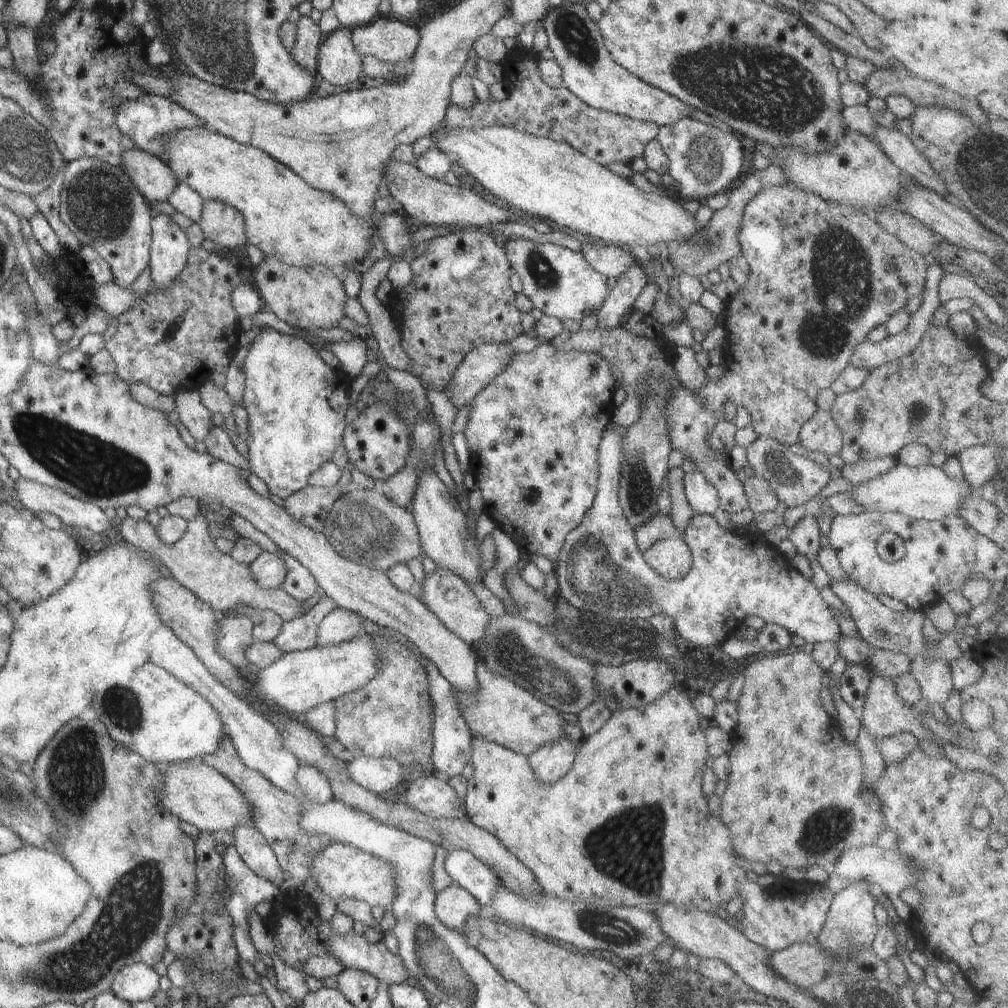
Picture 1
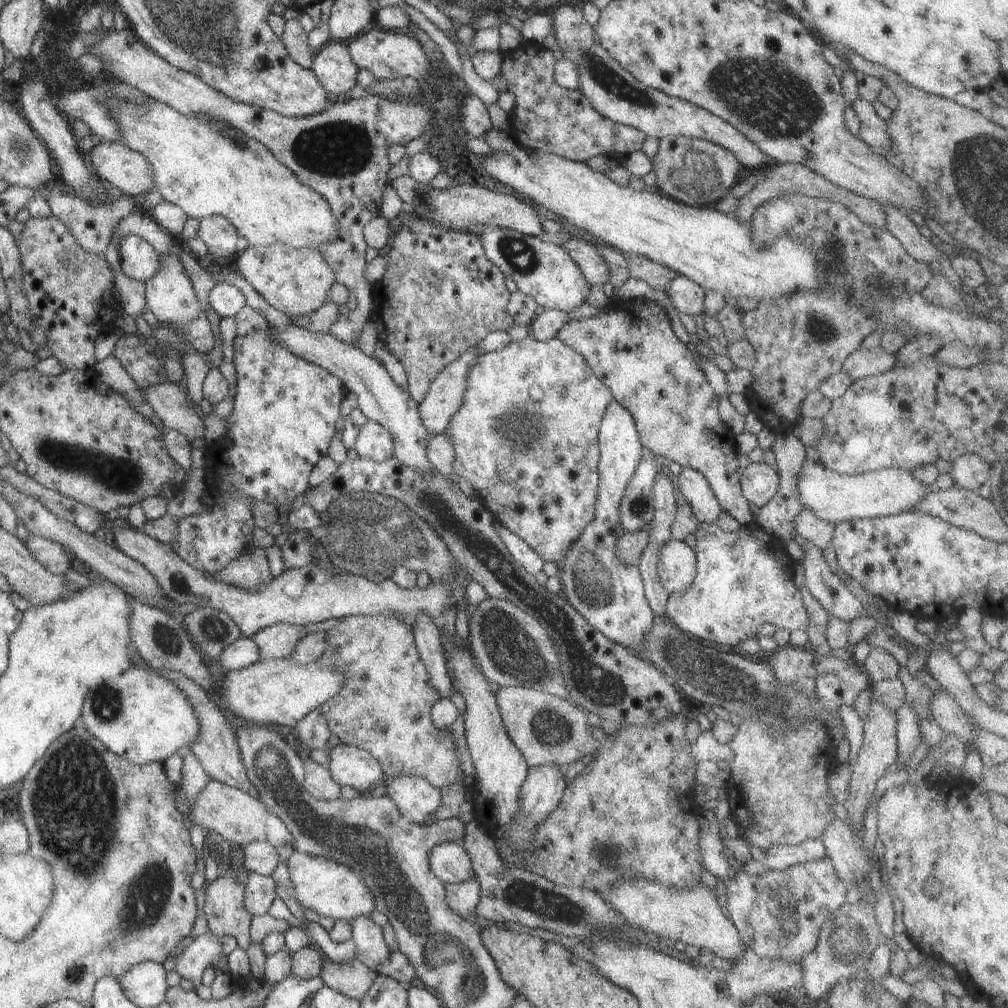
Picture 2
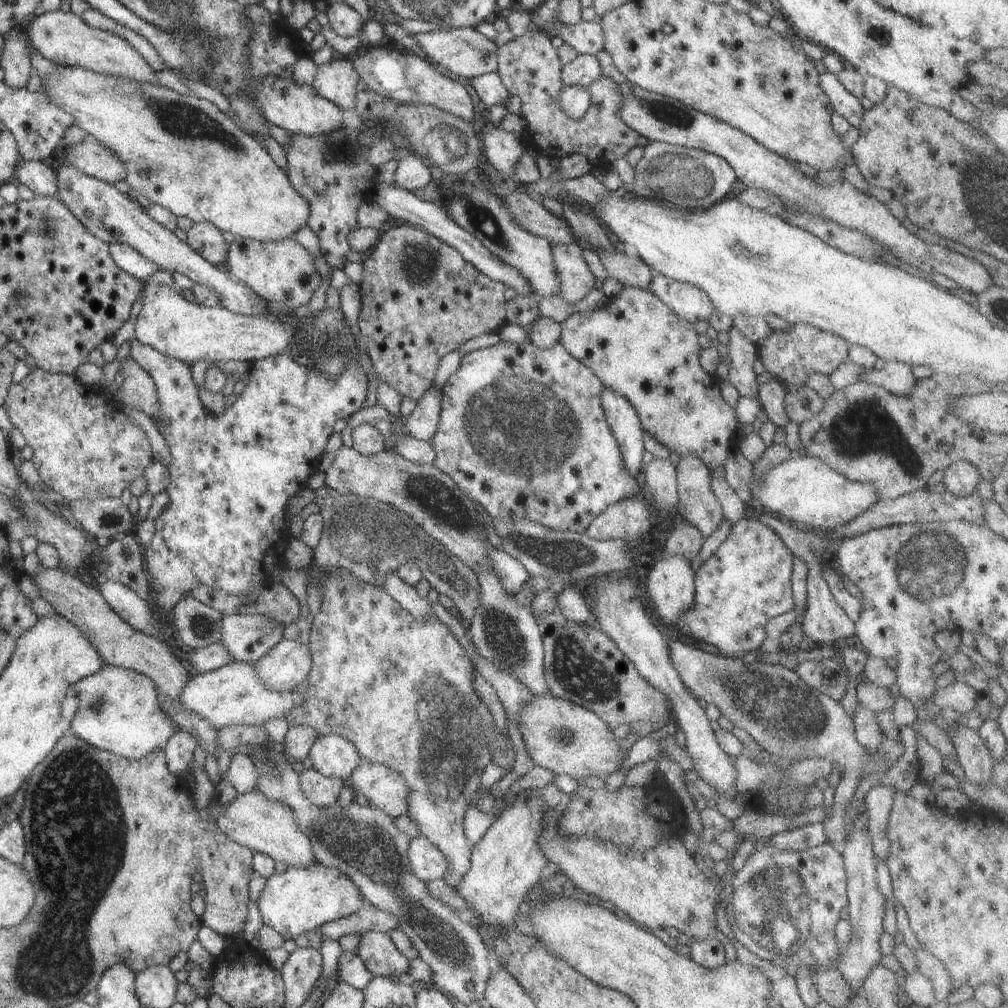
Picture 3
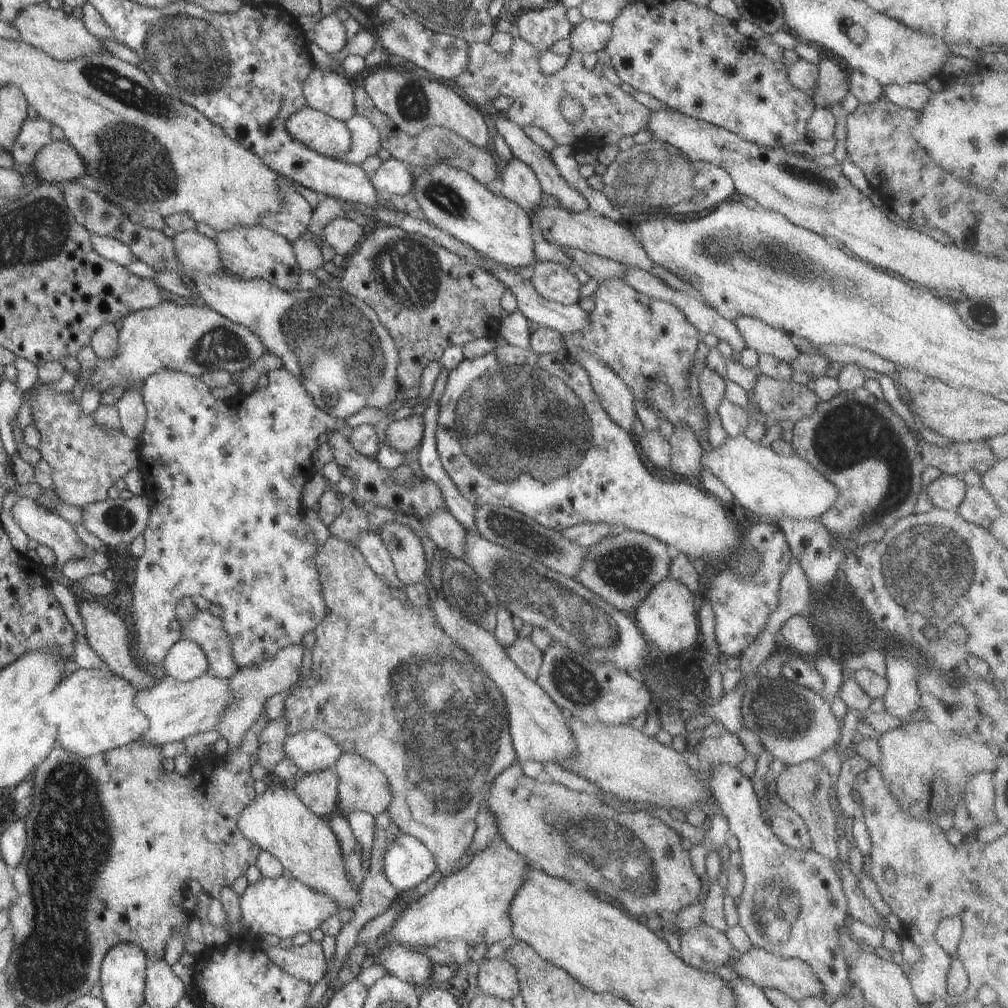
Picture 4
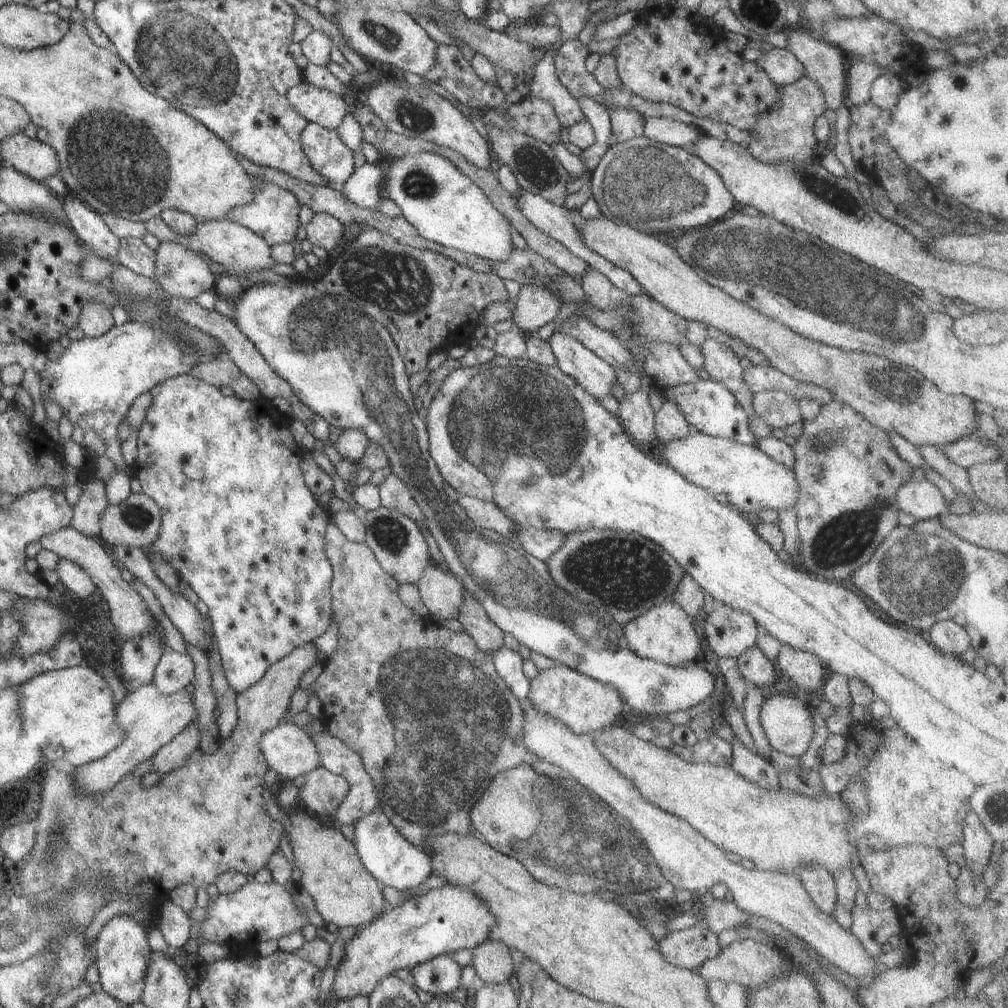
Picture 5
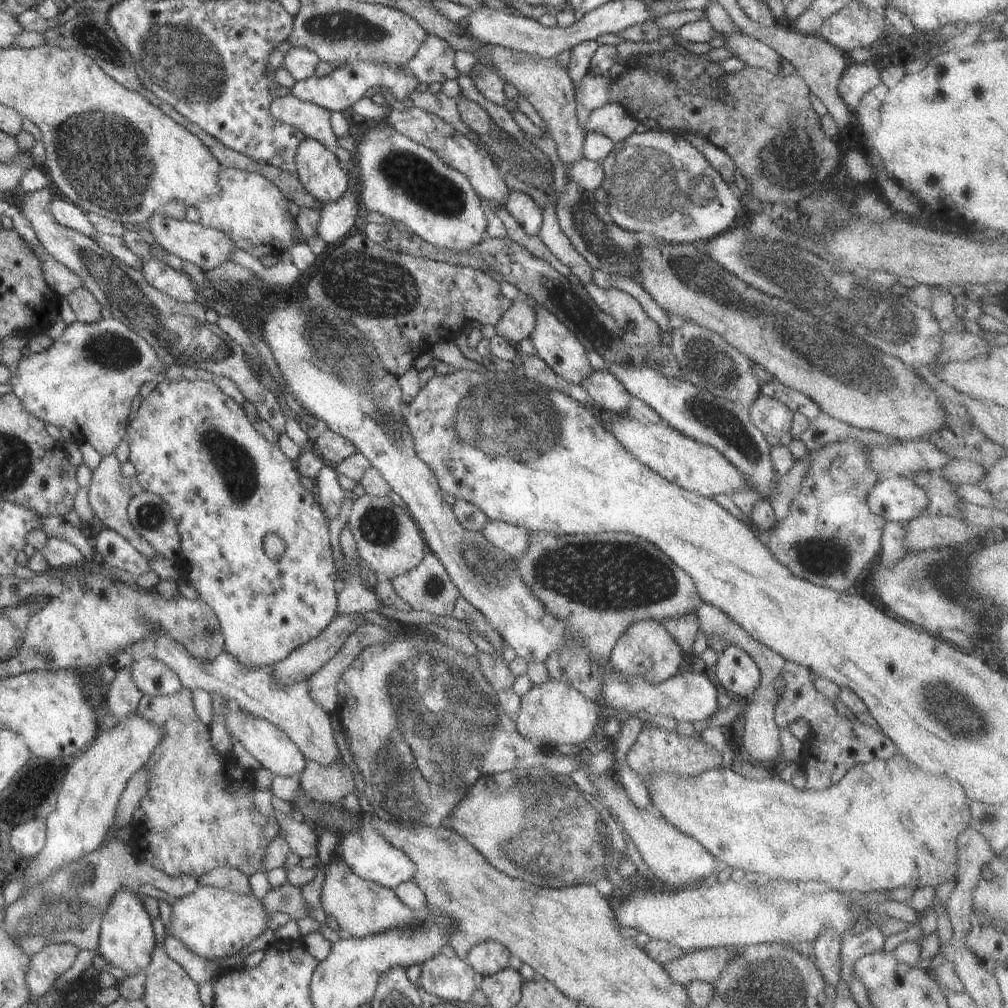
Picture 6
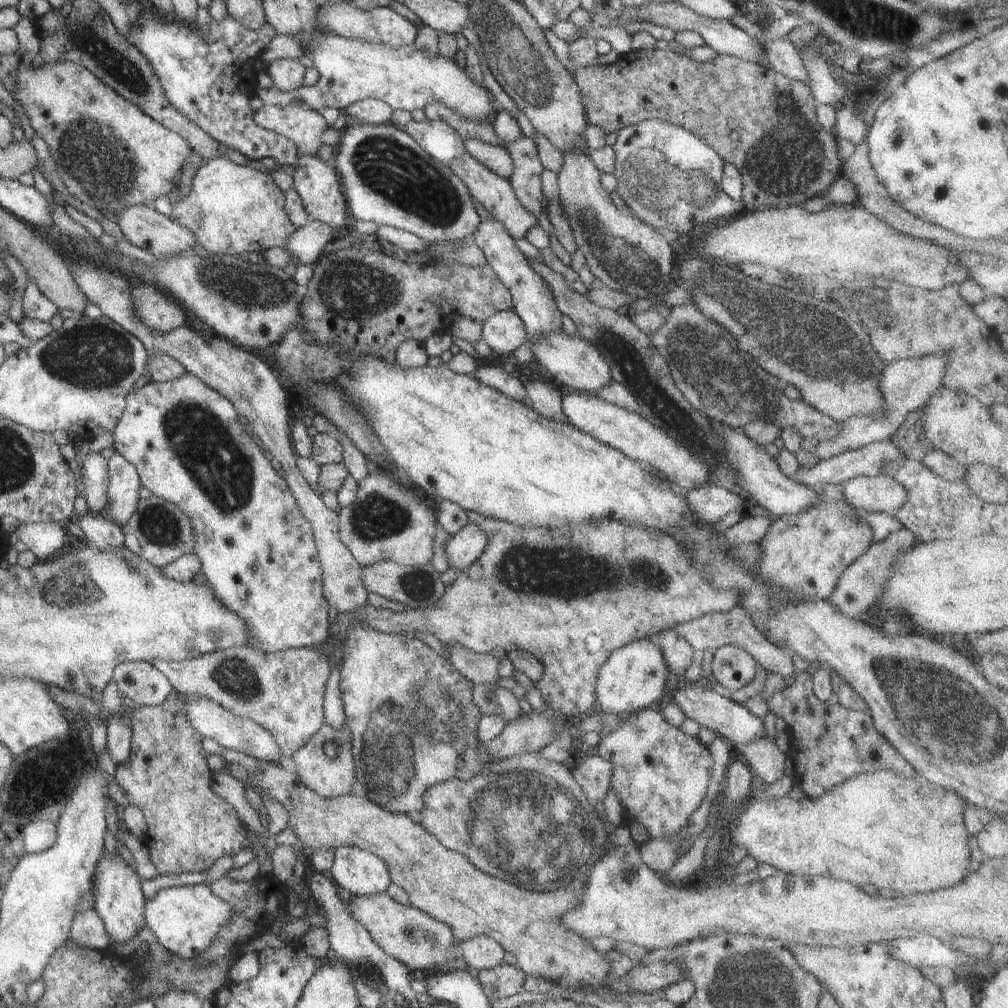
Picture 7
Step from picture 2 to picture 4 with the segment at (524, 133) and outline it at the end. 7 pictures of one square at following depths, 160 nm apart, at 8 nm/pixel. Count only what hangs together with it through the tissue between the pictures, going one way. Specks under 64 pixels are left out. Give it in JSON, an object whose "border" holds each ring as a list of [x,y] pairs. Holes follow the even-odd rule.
{"border":[[[520,35],[513,38],[513,45],[505,57],[489,44],[470,43],[468,68],[454,81],[483,112],[488,111],[490,102],[498,96],[513,98],[514,104],[508,110],[501,112],[501,115],[512,119],[522,128],[532,125],[542,128],[557,145],[600,150],[606,144],[618,144],[620,139],[633,137],[637,132],[646,129],[650,110],[618,85],[608,81],[603,73],[605,65],[598,61],[593,69],[588,70],[582,64],[583,56],[572,51],[565,68],[551,75],[545,75],[538,65],[541,53]],[[566,95],[578,99],[584,109],[582,120],[575,125],[566,122],[559,109],[560,101]]]}

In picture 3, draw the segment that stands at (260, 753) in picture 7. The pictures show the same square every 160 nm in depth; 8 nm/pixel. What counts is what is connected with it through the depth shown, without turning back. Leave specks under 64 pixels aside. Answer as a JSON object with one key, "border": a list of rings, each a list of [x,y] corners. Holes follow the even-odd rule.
{"border":[[[338,734],[320,735],[309,752],[313,767],[327,777],[334,777],[349,784],[351,774],[364,759],[357,748]]]}

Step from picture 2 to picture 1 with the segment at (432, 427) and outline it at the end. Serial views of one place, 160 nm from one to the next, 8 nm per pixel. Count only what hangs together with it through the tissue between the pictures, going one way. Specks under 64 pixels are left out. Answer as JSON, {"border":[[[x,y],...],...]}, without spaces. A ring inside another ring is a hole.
{"border":[[[504,343],[481,344],[472,349],[454,371],[452,392],[446,392],[457,412],[504,372],[516,353]]]}

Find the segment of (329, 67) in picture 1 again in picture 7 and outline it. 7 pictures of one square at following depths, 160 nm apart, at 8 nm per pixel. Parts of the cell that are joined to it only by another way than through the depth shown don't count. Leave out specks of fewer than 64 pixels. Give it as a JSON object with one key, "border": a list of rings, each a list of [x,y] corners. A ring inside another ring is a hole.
{"border":[[[264,105],[254,113],[259,127],[285,136],[295,144],[298,155],[314,155],[322,146],[320,136],[330,126],[314,109],[304,105]]]}

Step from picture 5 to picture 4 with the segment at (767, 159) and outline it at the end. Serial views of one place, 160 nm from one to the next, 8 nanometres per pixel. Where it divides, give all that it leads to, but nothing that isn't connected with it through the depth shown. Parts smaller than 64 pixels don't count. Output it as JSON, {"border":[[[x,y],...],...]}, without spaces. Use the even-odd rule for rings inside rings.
{"border":[[[825,56],[818,66],[817,91],[810,95],[815,105],[826,107],[827,104],[841,103],[846,98],[846,94],[851,92],[845,72],[838,67],[835,61]]]}

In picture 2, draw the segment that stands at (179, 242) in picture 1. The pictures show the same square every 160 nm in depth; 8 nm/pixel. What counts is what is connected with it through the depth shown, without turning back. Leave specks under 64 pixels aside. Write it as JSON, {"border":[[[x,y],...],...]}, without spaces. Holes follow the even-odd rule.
{"border":[[[176,254],[159,255],[161,267],[152,278],[145,282],[145,301],[160,324],[172,325],[174,330],[188,340],[193,350],[199,353],[207,353],[214,348],[214,336],[212,326],[200,309],[200,302],[194,294],[189,276],[184,271],[184,266]]]}

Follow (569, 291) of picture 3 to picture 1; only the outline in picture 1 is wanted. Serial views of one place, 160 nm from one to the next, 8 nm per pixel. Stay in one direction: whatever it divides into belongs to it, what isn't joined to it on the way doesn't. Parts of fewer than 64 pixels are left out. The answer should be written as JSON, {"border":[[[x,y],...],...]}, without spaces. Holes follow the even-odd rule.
{"border":[[[584,243],[580,254],[595,271],[601,272],[607,278],[619,277],[634,265],[640,265],[630,250],[618,245]]]}

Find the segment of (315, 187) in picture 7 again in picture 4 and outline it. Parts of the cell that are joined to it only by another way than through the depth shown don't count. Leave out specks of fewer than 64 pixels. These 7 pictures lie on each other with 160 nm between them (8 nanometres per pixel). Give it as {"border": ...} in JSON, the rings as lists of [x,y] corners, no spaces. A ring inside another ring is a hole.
{"border":[[[306,105],[286,119],[286,130],[310,150],[324,156],[342,156],[351,147],[351,134],[344,121]]]}

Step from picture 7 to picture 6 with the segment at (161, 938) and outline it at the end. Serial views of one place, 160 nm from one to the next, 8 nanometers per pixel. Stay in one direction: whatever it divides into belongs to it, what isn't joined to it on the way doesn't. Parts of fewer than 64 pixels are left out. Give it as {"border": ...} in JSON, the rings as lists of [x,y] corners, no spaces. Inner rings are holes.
{"border":[[[200,885],[193,893],[171,905],[173,913],[168,934],[176,937],[187,949],[214,961],[240,952],[244,946],[264,934],[272,916],[252,892],[239,895],[218,887]]]}

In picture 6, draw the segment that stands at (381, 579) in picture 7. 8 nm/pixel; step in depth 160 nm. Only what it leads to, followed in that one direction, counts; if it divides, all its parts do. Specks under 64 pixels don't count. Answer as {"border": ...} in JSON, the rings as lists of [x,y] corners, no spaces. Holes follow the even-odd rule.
{"border":[[[426,552],[424,558],[416,568],[402,576],[391,580],[393,590],[396,594],[404,599],[414,610],[424,610],[434,616],[451,615],[454,610],[456,600],[461,596],[456,585],[452,582],[449,574],[446,572],[444,565],[438,560],[438,557],[432,552]]]}

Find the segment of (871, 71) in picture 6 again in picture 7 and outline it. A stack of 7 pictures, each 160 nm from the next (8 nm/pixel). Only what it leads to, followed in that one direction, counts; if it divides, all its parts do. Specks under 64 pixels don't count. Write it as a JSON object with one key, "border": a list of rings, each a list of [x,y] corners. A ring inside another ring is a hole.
{"border":[[[806,46],[799,51],[799,55],[809,74],[809,81],[811,83],[808,86],[818,104],[836,107],[845,104],[847,98],[846,92],[848,92],[848,90],[846,90],[846,84],[844,84],[844,81],[839,81],[834,76],[830,75],[830,72],[828,71],[829,63],[826,63],[826,60],[823,60],[822,54],[820,54],[820,52],[815,52],[812,47]]]}

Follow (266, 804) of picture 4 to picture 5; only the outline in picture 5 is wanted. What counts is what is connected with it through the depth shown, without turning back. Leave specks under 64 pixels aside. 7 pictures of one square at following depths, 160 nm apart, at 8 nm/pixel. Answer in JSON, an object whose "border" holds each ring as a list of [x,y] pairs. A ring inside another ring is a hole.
{"border":[[[299,807],[288,816],[292,824],[285,830],[286,838],[292,848],[294,864],[302,872],[299,887],[311,897],[318,914],[327,923],[332,922],[339,928],[362,927],[390,908],[382,898],[381,882],[364,868],[355,846],[339,830],[320,824]]]}

